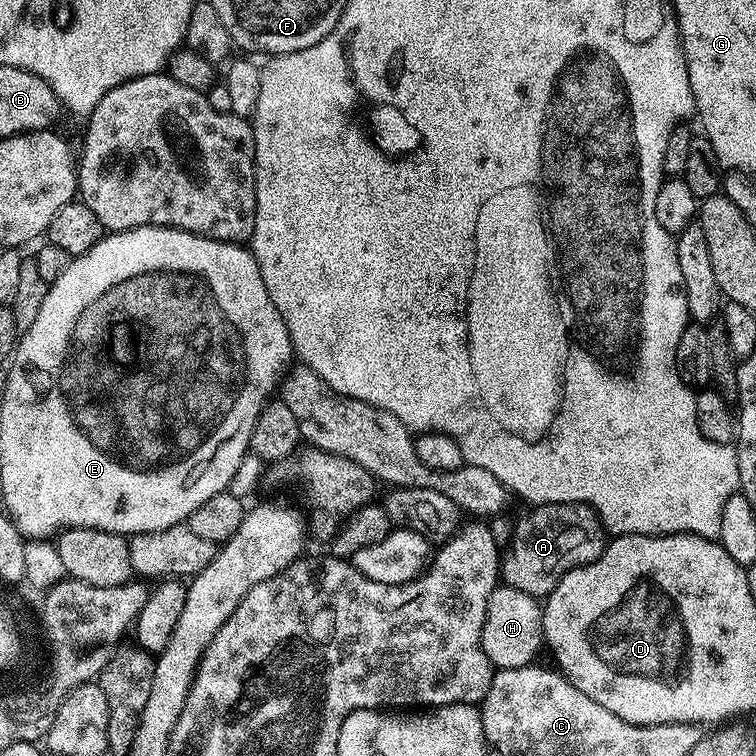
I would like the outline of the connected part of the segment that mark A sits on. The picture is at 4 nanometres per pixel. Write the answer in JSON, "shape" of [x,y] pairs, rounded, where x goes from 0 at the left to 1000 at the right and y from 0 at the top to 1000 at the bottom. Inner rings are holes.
{"shape":[[[710,667],[681,689],[677,714],[664,735],[664,767],[690,786],[724,791],[754,754],[799,731],[802,700],[787,672],[775,667]]]}

